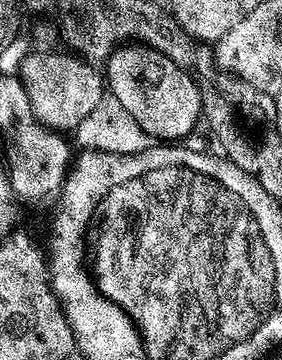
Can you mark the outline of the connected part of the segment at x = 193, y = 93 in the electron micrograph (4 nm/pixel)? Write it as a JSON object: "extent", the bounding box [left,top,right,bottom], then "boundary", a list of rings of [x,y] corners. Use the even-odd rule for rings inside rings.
{"extent":[106,45,204,141],"boundary":[[[137,45],[120,48],[106,60],[106,80],[113,83],[115,99],[125,113],[129,113],[141,129],[155,141],[183,141],[187,134],[201,123],[204,114],[204,92],[195,84],[190,70],[173,65],[165,57]]]}

